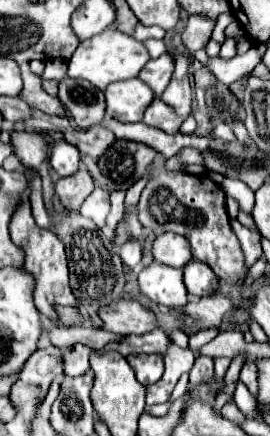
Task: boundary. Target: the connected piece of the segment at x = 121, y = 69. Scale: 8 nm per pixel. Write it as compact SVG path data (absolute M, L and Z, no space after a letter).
M108 27L104 33L92 37L90 41L82 41L78 45L78 49L74 51L74 55L68 61L68 77L86 79L94 87L104 91L114 81L124 81L124 79L138 77L140 69L148 63L148 59L150 59L150 55L148 55L146 47L140 41L136 41L134 37L130 37L130 35L126 35L118 29Z

